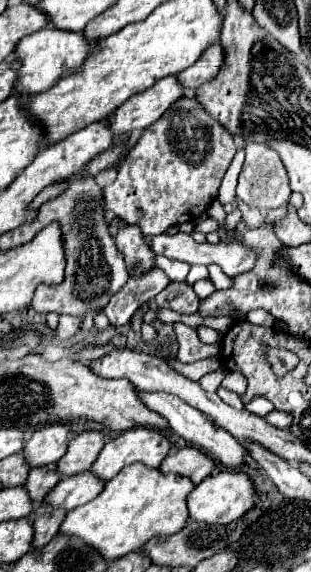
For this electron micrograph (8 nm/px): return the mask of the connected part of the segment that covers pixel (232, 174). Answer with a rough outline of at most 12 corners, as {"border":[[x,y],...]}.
{"border":[[244,151],[232,159],[220,185],[218,201],[232,203]]}

